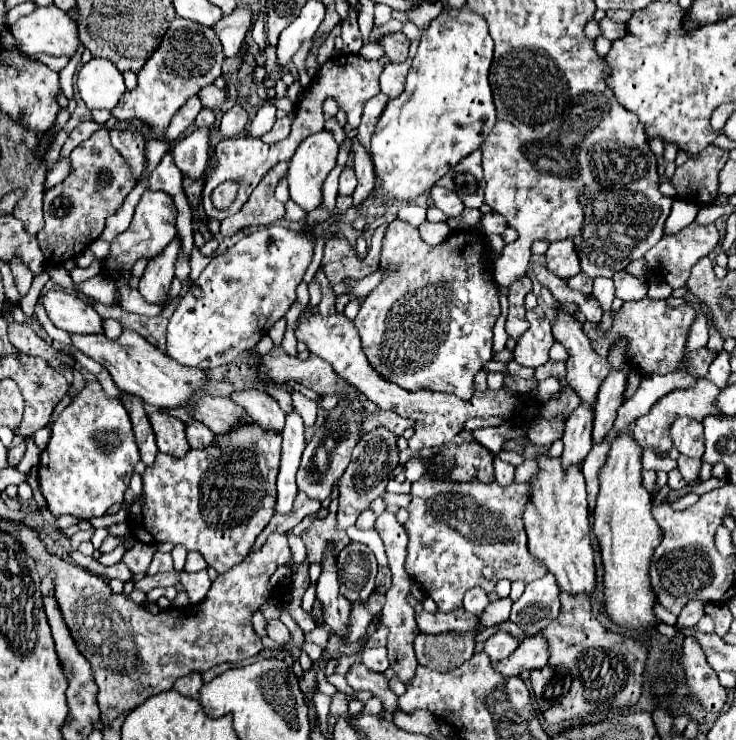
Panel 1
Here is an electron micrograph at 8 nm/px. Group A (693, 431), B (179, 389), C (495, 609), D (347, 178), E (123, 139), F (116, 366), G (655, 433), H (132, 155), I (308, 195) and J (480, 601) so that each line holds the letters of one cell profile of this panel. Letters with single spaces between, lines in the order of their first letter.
A
B F
C
D
E H
G
I
J

